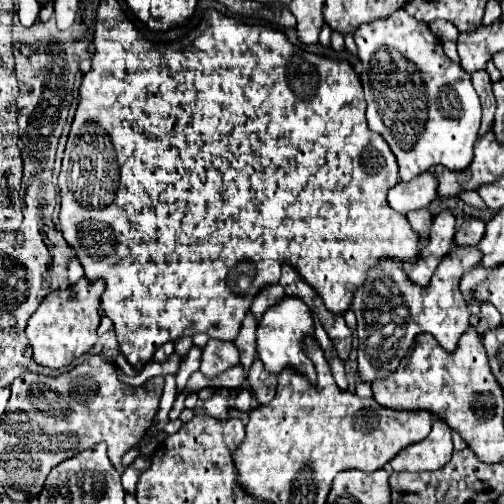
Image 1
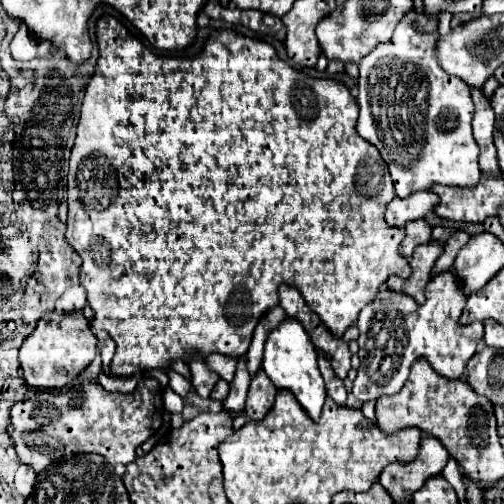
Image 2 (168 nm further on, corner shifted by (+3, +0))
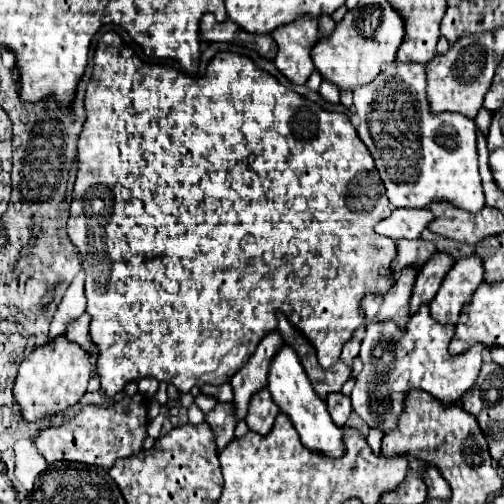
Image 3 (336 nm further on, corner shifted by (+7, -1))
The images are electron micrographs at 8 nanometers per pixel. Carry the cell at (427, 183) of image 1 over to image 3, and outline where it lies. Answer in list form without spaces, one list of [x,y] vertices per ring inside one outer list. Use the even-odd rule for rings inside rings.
[[[394,209],[388,219],[376,225],[376,233],[392,239],[418,239],[422,229],[432,221],[430,209]]]

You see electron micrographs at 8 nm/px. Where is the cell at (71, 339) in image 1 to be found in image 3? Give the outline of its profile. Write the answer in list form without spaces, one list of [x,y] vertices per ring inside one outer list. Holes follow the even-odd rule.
[[[62,335],[36,347],[18,365],[18,377],[14,385],[14,399],[20,403],[20,413],[26,421],[36,421],[40,417],[62,413],[66,407],[74,405],[86,391],[88,379],[92,375],[90,353],[80,349],[80,345],[68,341]]]

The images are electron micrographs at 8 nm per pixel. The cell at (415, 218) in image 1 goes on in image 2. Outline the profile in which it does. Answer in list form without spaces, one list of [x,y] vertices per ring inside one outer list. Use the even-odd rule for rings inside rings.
[[[416,220],[416,222],[412,222],[412,224],[406,224],[404,230],[406,230],[406,236],[404,236],[404,240],[402,240],[400,254],[402,254],[406,260],[410,260],[410,256],[412,256],[412,252],[414,252],[416,246],[430,242],[430,232],[432,232],[432,228],[426,224],[426,220]]]

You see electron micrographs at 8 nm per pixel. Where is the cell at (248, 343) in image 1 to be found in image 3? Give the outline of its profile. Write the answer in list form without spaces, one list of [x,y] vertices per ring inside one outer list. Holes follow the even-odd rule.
[[[218,403],[210,413],[206,413],[206,423],[216,435],[218,451],[222,451],[234,439],[234,427],[238,423],[234,403]]]

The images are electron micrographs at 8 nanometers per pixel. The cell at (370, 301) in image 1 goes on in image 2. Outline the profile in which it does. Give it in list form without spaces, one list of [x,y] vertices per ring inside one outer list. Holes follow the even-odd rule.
[[[444,272],[444,276],[436,276],[428,282],[424,304],[416,304],[410,296],[396,296],[396,292],[388,292],[388,288],[382,286],[376,294],[376,302],[366,304],[356,322],[360,330],[360,370],[352,394],[360,402],[398,394],[404,380],[408,380],[412,364],[420,358],[428,360],[442,378],[462,378],[470,358],[476,354],[478,344],[484,338],[482,322],[476,321],[470,326],[458,322],[464,304],[466,296],[452,272]]]

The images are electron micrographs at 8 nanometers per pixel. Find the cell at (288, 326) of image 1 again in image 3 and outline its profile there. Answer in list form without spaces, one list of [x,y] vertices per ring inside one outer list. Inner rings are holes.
[[[282,345],[276,351],[276,355],[272,357],[270,371],[268,371],[268,391],[270,391],[272,399],[276,401],[276,405],[286,415],[290,415],[290,421],[294,423],[294,427],[300,435],[300,441],[304,445],[308,445],[308,449],[316,449],[328,457],[340,457],[344,453],[342,431],[340,431],[340,427],[334,425],[330,413],[326,411],[326,403],[316,395],[292,345]]]

